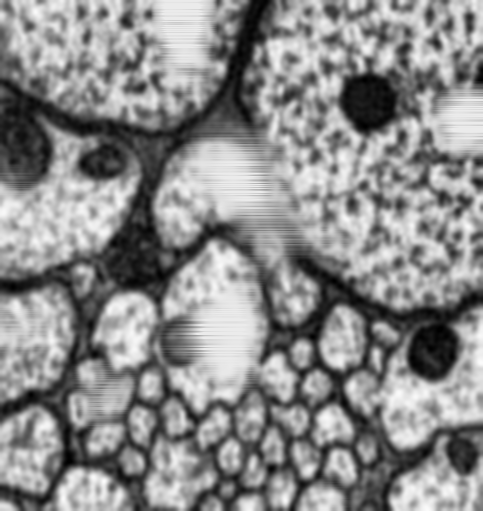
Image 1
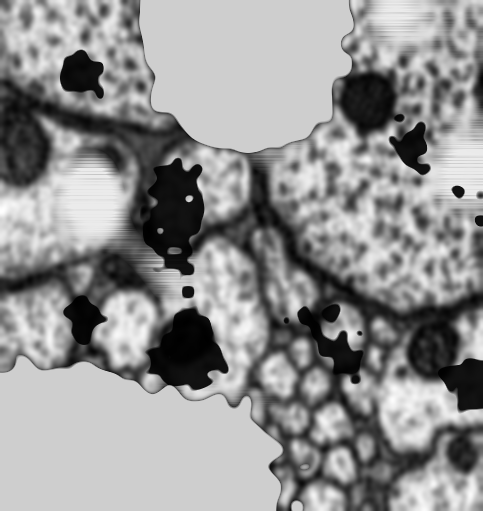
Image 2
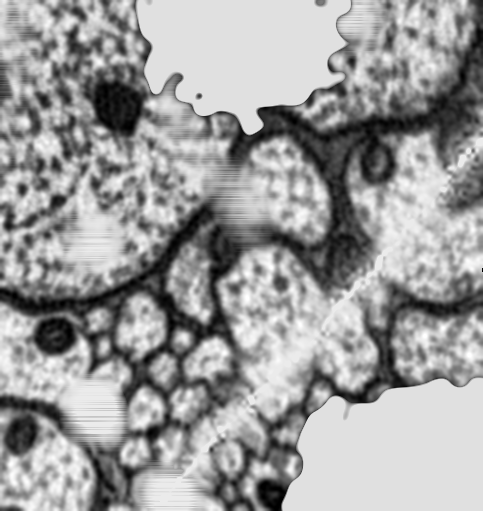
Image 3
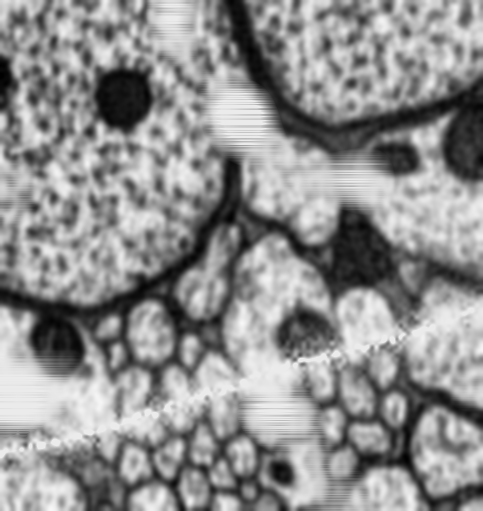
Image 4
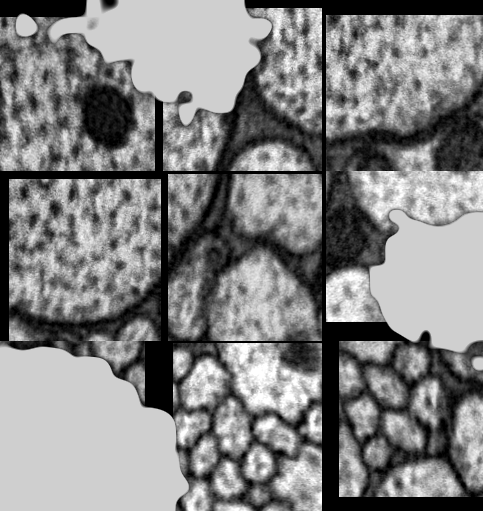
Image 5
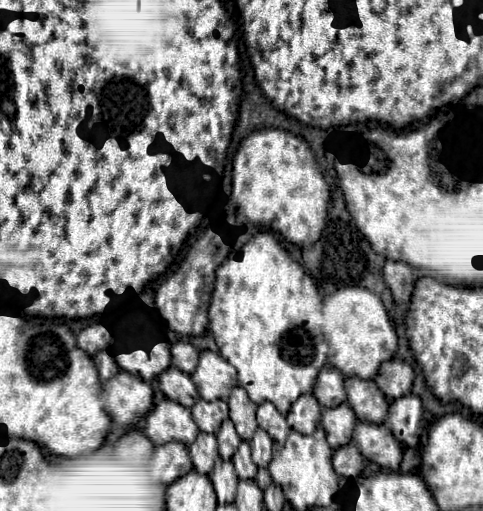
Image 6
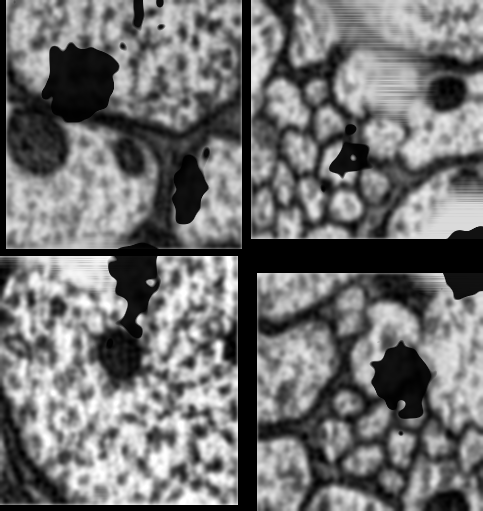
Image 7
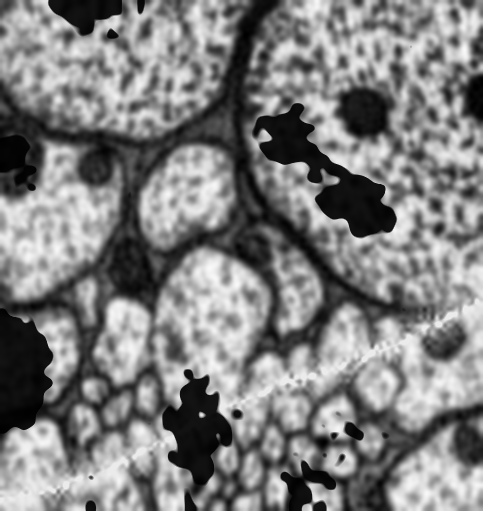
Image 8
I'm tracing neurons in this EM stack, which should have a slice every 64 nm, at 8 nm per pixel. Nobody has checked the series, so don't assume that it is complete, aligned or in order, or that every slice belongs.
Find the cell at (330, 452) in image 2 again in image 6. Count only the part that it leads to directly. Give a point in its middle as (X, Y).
(171, 462)

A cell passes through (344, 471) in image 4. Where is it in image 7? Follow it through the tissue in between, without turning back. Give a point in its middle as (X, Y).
(391, 481)

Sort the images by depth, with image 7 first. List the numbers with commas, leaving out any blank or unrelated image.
7, 3, 8, 5, 6, 1, 2, 4

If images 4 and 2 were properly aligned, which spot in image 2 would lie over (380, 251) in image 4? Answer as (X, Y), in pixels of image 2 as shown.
(110, 253)

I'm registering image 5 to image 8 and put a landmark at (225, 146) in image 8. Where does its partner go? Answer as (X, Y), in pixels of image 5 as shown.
(240, 152)

